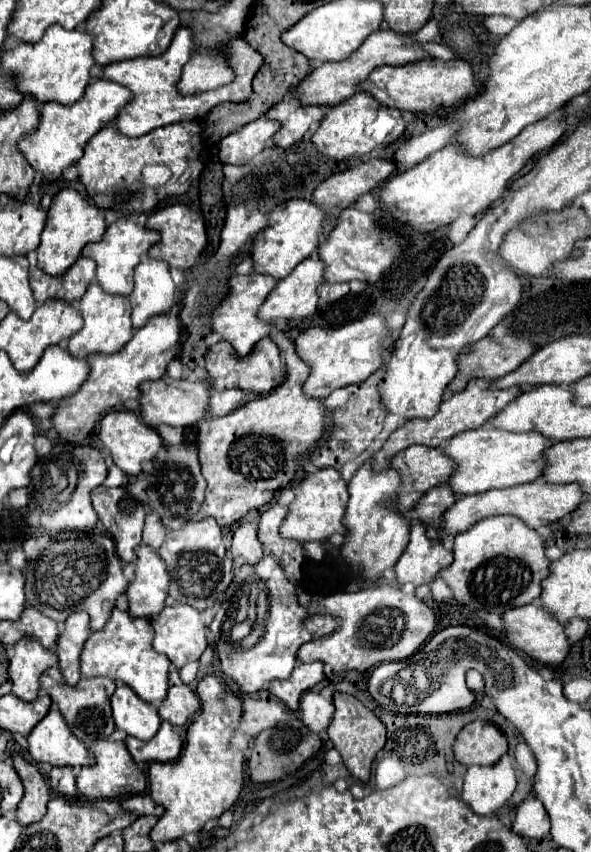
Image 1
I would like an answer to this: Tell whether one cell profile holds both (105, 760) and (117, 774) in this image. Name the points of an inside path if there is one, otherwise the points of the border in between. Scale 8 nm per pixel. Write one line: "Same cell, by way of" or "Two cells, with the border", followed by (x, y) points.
Same cell, by way of (108, 769)

